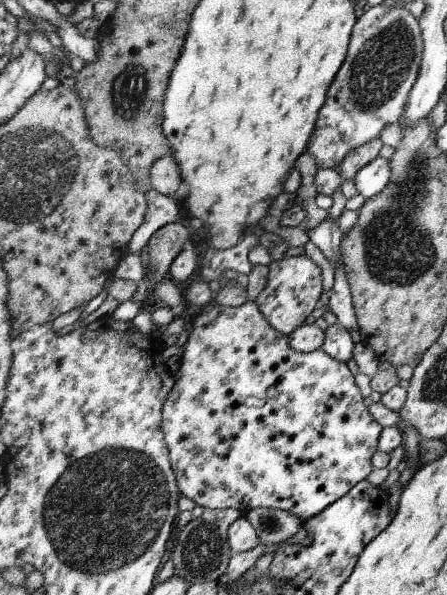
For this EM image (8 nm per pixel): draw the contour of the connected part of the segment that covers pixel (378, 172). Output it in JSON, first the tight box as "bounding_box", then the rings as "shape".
{"bounding_box":[353,156,391,200],"shape":[[[378,156],[372,163],[369,163],[357,173],[353,183],[358,194],[367,200],[380,195],[390,183],[391,177],[389,160]]]}

